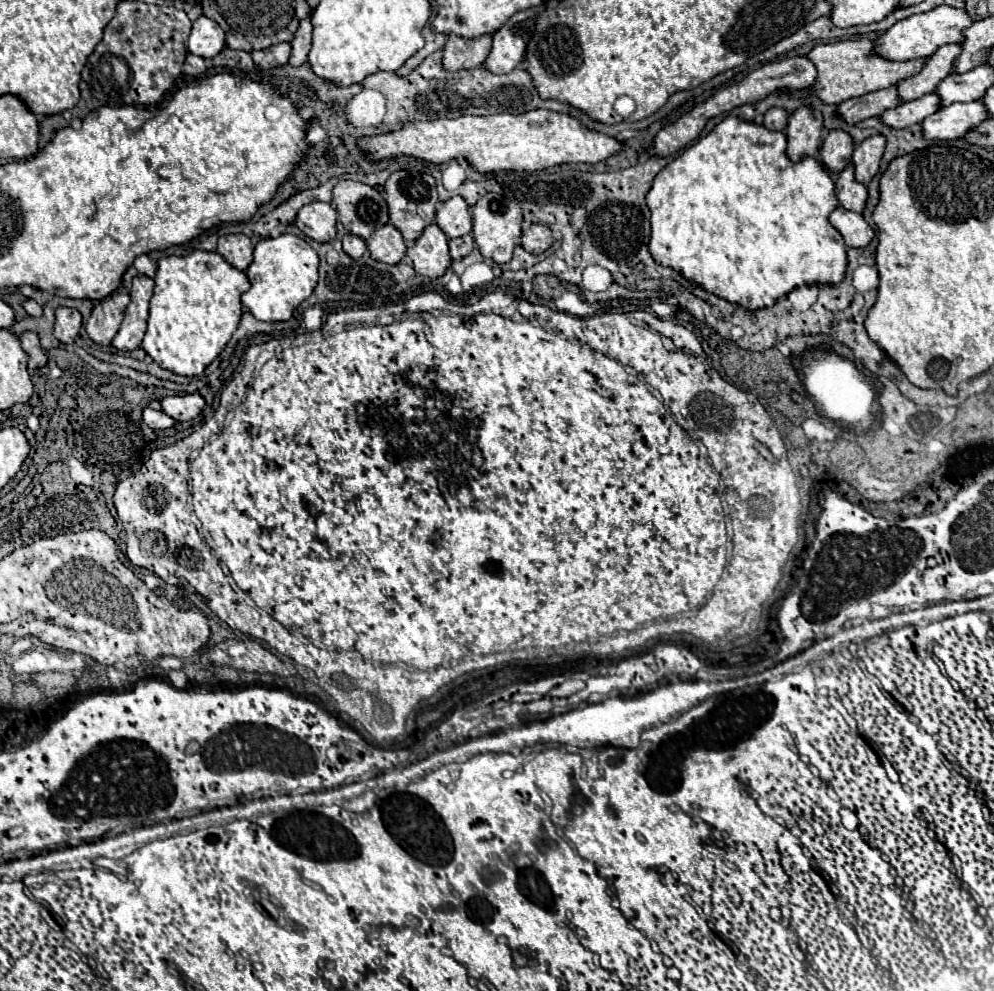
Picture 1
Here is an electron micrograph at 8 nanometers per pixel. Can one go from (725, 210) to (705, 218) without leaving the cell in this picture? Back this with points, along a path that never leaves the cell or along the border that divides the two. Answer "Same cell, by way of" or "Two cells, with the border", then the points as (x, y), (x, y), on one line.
Same cell, by way of (715, 214)

